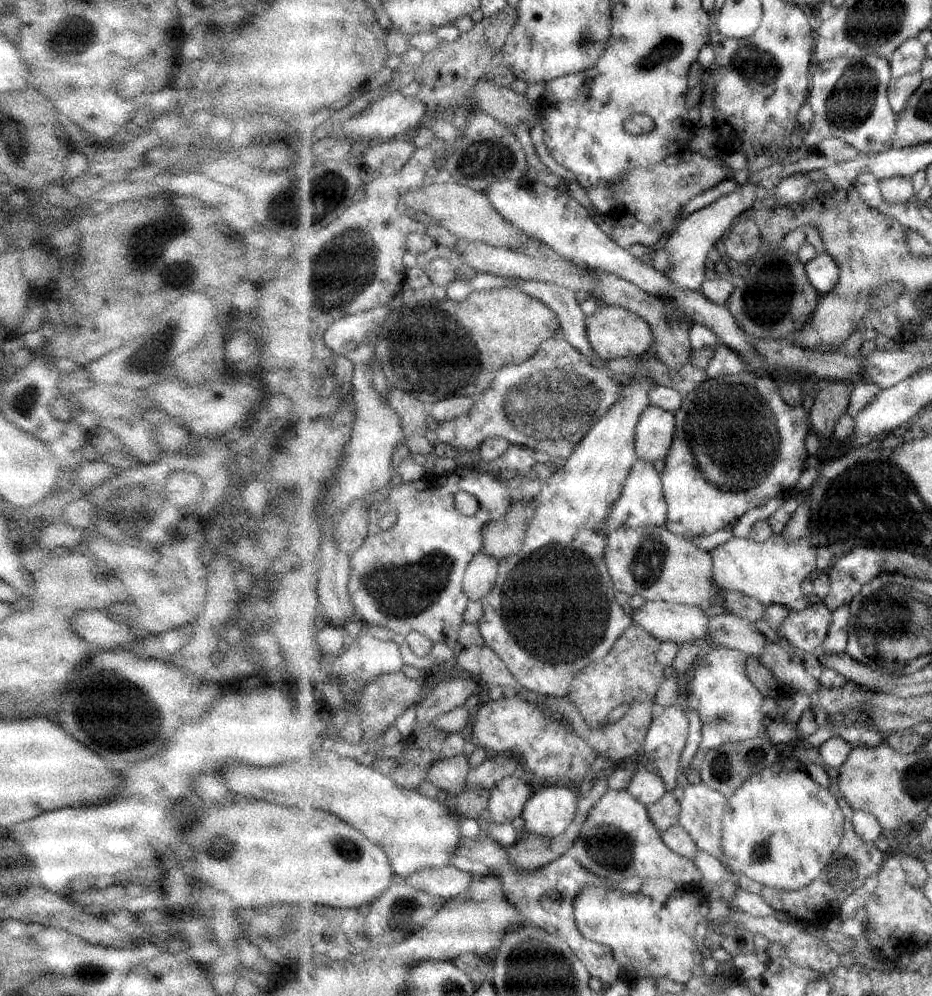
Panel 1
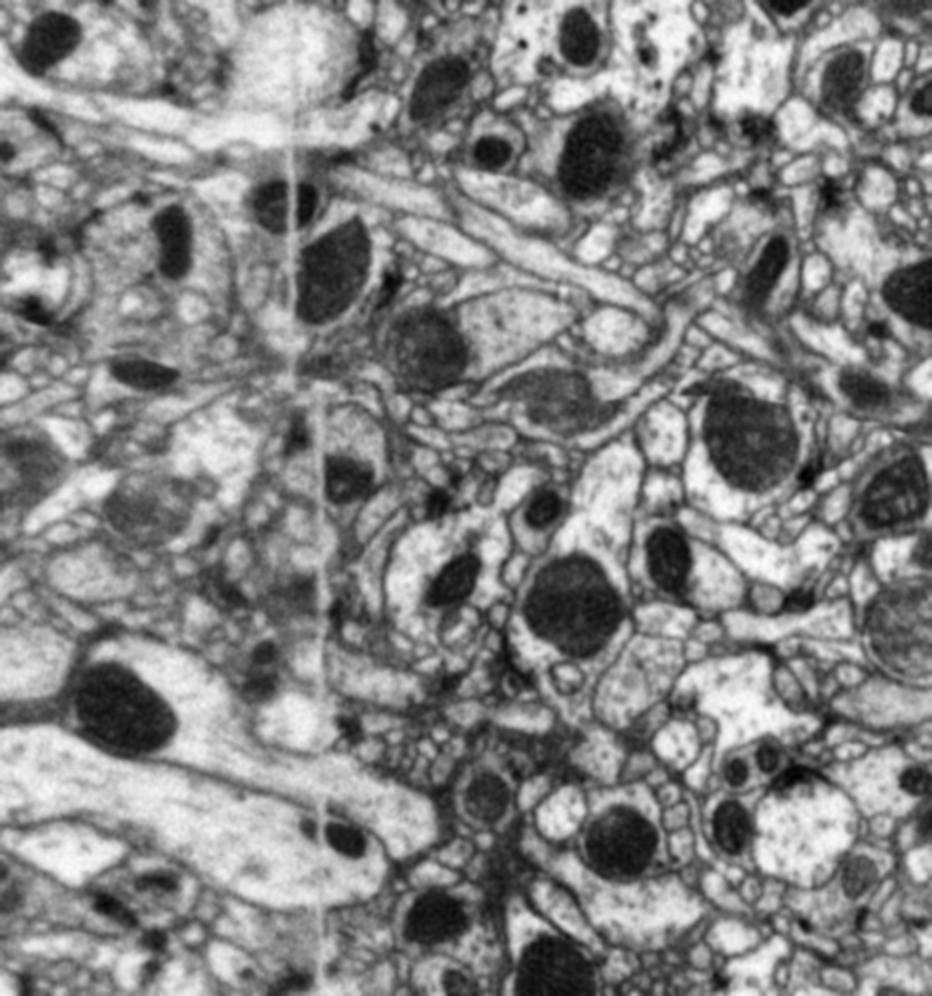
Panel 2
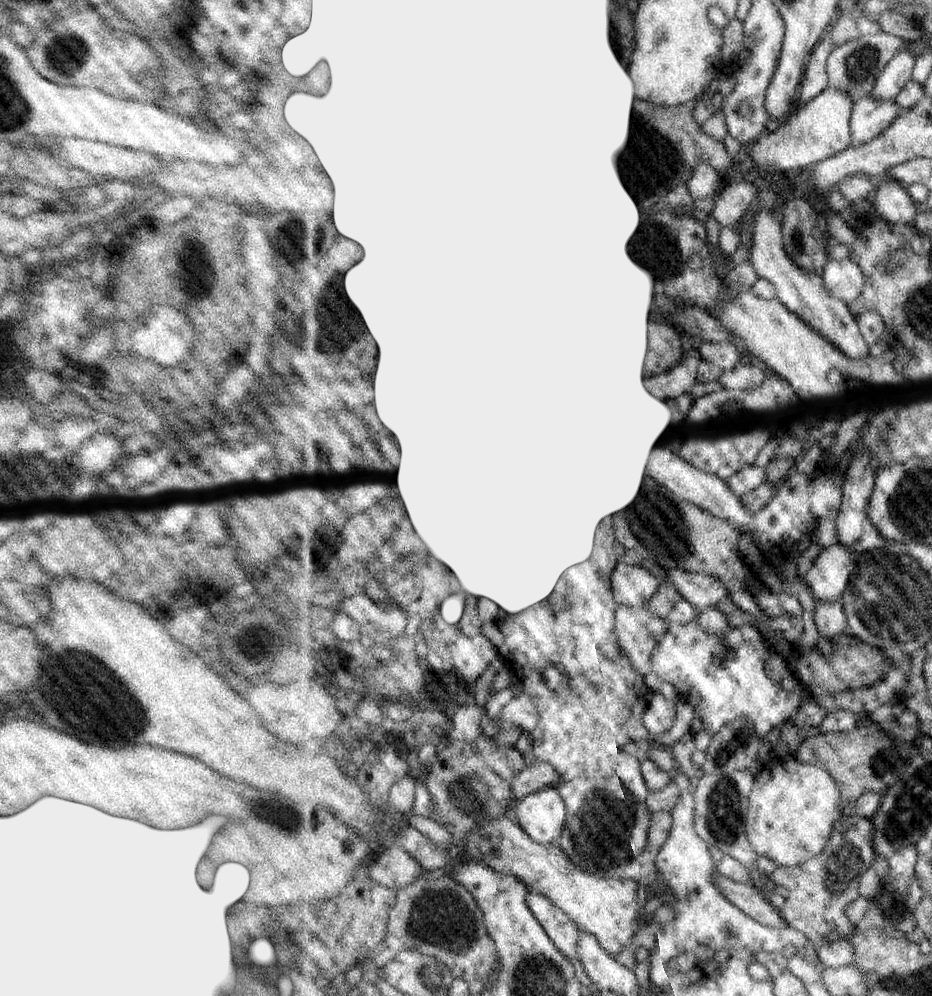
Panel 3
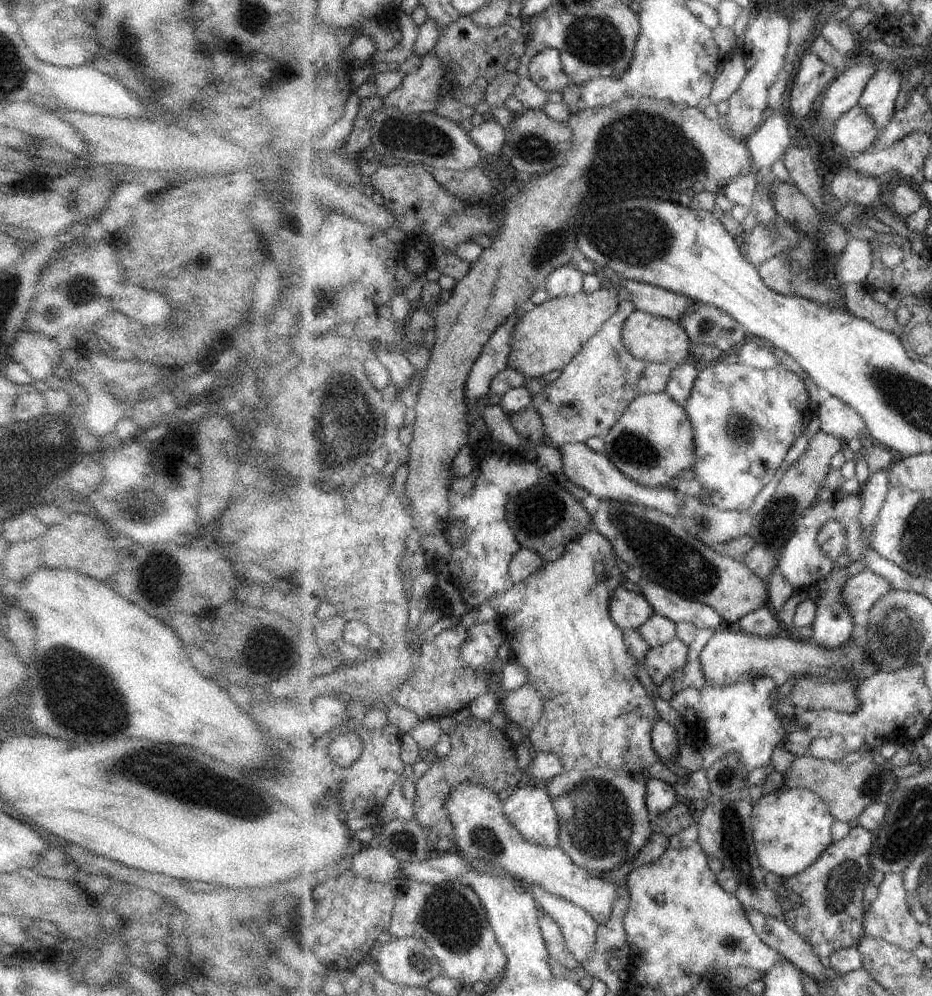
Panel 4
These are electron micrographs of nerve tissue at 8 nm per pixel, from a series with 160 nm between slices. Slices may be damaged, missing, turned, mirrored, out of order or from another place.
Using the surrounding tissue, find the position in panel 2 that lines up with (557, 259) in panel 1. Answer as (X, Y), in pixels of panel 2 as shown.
(543, 257)

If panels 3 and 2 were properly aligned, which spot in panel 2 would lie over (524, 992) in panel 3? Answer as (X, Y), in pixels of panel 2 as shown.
(537, 989)

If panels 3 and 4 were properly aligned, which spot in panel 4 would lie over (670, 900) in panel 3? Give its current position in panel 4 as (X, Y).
(673, 916)

